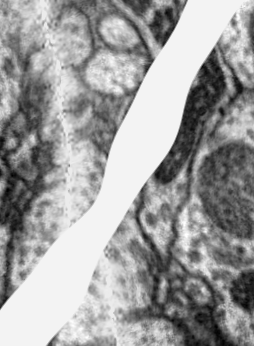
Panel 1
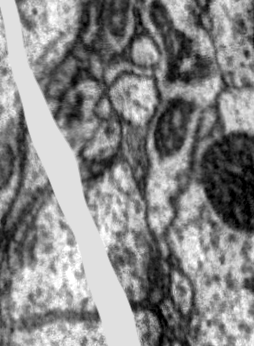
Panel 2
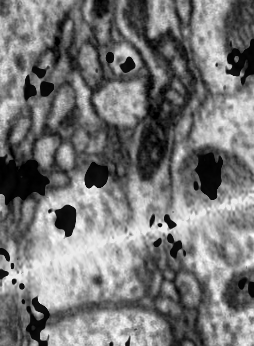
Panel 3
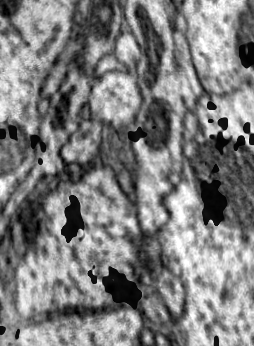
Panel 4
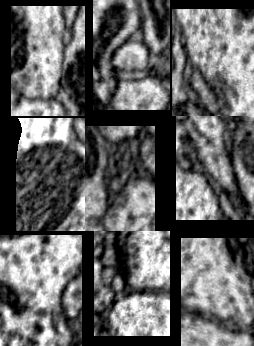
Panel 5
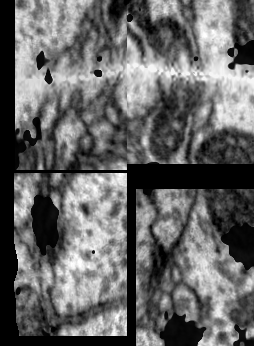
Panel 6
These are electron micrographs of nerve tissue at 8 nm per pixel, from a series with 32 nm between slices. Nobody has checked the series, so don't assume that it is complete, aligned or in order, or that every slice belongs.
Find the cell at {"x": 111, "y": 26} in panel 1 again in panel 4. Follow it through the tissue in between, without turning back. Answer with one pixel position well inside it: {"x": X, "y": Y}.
{"x": 128, "y": 50}

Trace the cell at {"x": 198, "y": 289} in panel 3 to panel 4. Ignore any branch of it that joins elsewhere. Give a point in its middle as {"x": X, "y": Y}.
{"x": 171, "y": 292}

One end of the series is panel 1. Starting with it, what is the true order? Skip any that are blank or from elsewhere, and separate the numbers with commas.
1, 3, 6, 5, 2, 4

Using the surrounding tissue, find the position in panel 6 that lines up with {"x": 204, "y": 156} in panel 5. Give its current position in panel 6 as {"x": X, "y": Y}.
{"x": 70, "y": 161}

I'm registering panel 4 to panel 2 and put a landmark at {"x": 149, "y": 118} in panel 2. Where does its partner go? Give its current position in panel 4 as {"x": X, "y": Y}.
{"x": 135, "y": 115}

